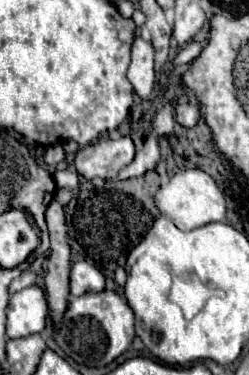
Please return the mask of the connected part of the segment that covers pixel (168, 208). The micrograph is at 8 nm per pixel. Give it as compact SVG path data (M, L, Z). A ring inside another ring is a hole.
M180 170L176 172L168 184L164 184L156 192L156 206L160 214L168 216L180 230L194 230L206 226L210 222L222 222L226 218L226 202L224 194L216 186L216 182L202 170Z

